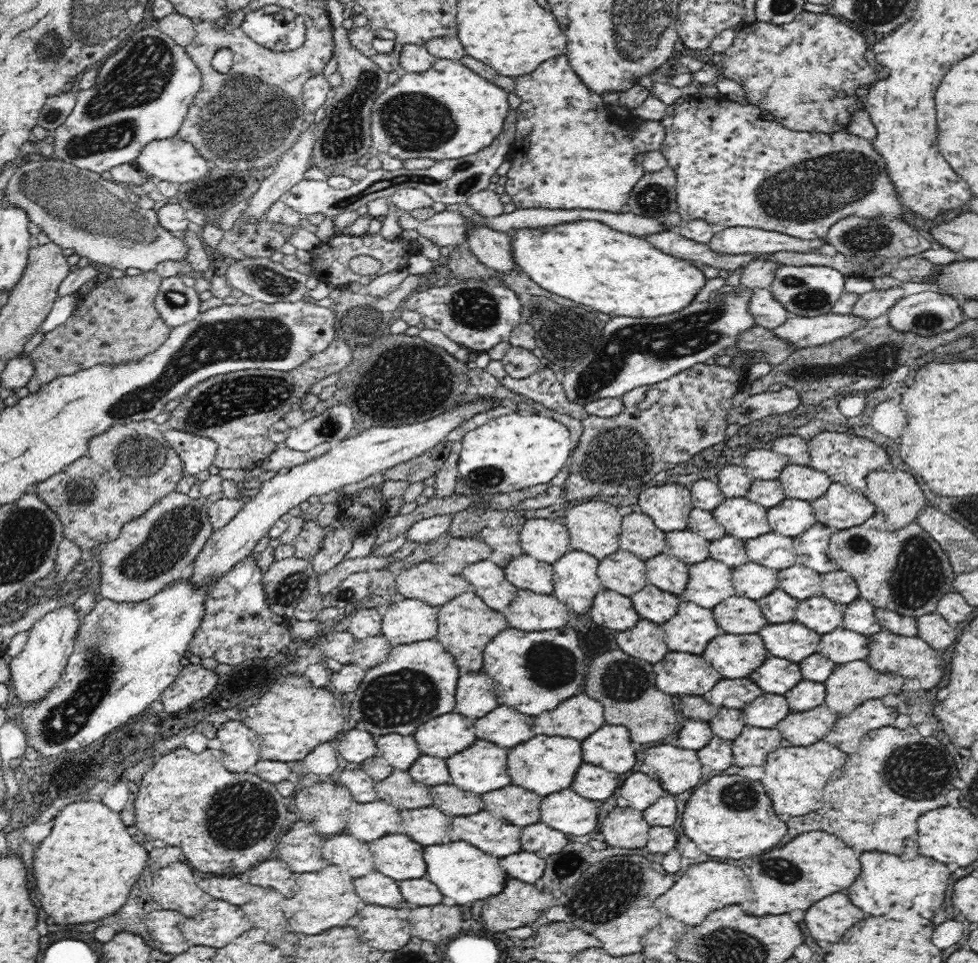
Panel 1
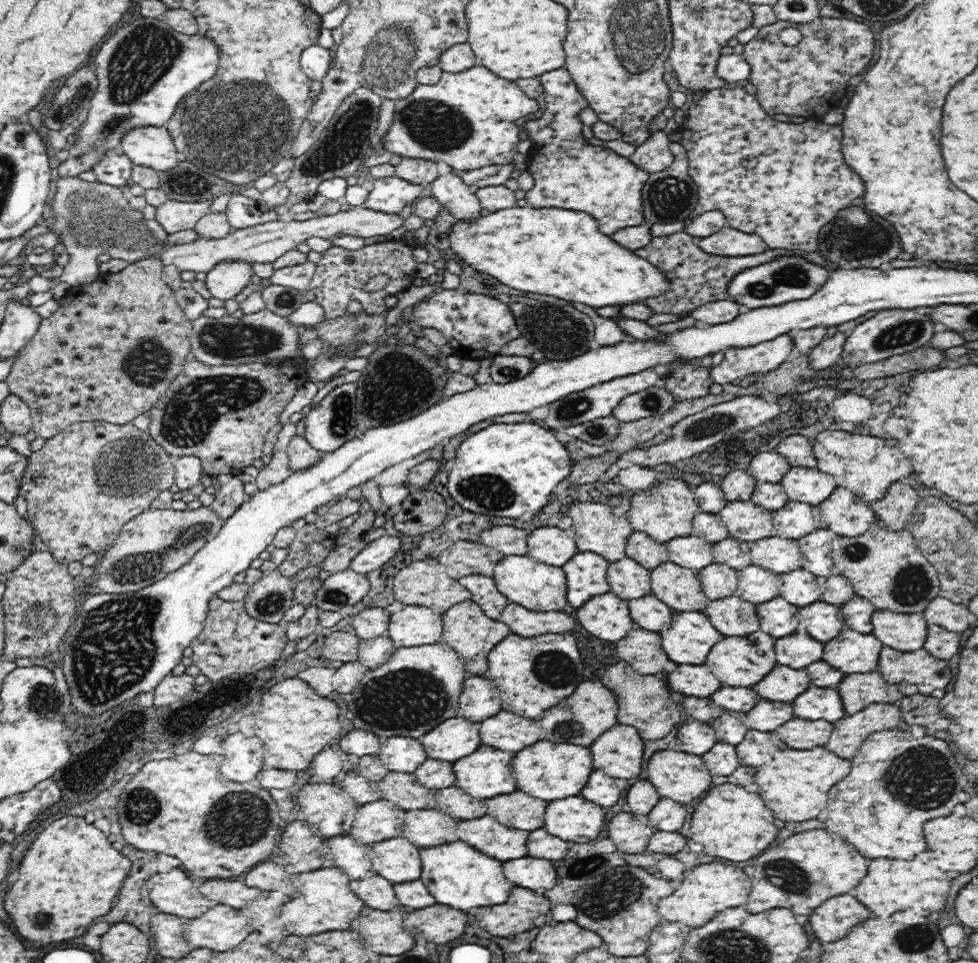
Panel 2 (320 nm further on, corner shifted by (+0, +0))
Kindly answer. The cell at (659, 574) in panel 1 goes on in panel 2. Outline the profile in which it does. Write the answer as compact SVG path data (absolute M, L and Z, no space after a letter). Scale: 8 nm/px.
M671 561L651 570L651 594L678 612L703 612L710 601L697 572Z

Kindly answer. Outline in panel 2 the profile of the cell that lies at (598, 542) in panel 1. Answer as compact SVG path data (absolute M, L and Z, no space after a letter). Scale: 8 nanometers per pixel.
M582 502L575 503L570 508L570 518L574 520L576 544L579 553L595 553L610 563L623 560L629 536L634 532L632 525L625 515L616 516L612 513L612 507L604 503Z

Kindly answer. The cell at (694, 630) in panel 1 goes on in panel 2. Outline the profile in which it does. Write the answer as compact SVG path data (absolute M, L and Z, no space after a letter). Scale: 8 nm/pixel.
M673 611L672 622L662 630L662 646L676 664L704 664L708 652L722 634L712 626L704 612Z

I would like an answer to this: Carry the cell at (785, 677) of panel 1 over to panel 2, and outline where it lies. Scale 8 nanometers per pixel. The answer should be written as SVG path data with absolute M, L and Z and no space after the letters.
M776 666L752 689L761 699L792 704L810 686L811 678L805 669L794 670L789 666Z

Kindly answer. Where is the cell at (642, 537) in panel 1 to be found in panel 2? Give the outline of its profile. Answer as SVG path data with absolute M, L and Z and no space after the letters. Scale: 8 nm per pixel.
M634 531L628 539L625 557L638 562L648 570L669 562L669 551L665 543L656 542L645 532Z

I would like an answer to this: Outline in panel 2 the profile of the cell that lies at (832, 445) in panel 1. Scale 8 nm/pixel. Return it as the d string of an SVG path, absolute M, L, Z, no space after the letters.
M838 430L820 432L815 438L814 455L817 458L817 468L831 474L838 487L846 488L861 498L867 504L884 498L886 491L894 482L906 481L910 470L910 460L898 450L886 444L884 438L850 434Z

